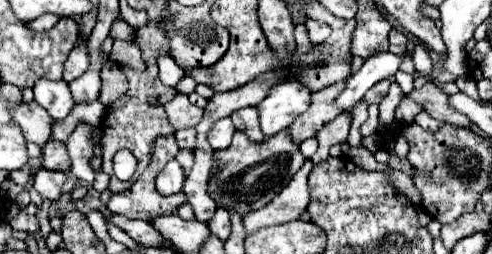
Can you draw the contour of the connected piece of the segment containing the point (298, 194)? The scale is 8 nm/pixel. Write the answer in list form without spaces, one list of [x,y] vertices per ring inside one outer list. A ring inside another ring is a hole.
[[[306,159],[303,167],[295,173],[295,177],[291,177],[289,185],[279,195],[275,195],[273,201],[269,201],[263,209],[247,213],[243,217],[245,231],[255,233],[257,229],[263,229],[263,227],[273,227],[273,225],[299,219],[299,215],[307,209],[307,203],[309,203],[307,181],[313,166],[313,162]]]

